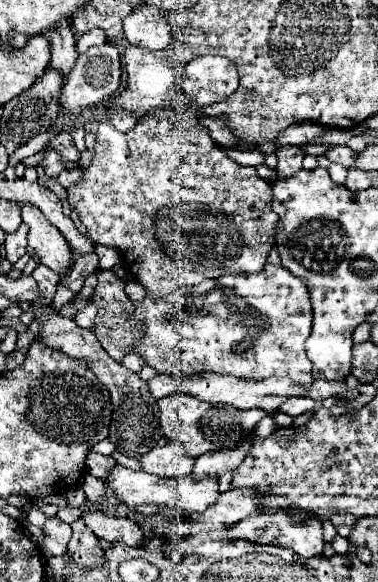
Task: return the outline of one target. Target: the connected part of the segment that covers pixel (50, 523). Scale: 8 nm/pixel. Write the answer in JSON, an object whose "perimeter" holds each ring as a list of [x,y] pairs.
{"perimeter":[[[52,517],[44,525],[44,539],[42,539],[42,553],[46,557],[58,557],[66,553],[66,545],[70,541],[72,529],[68,523],[62,523],[58,517]]]}

